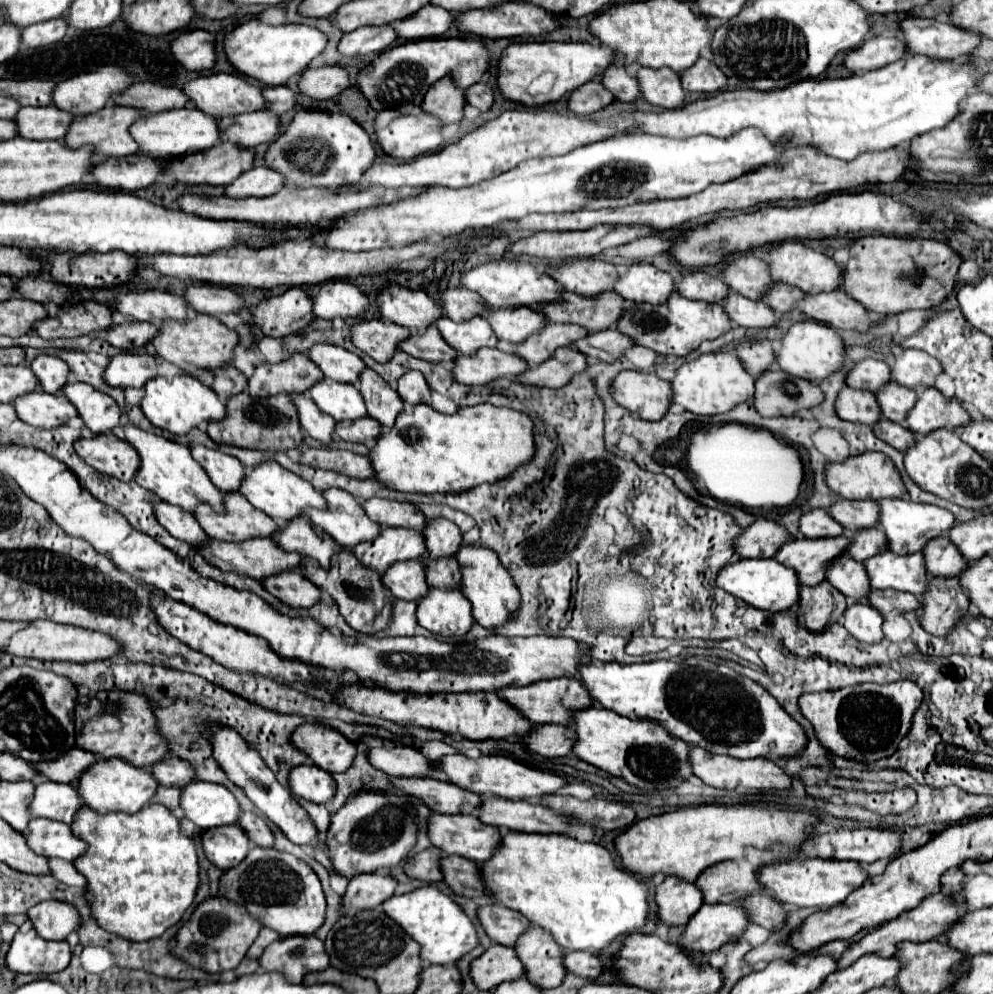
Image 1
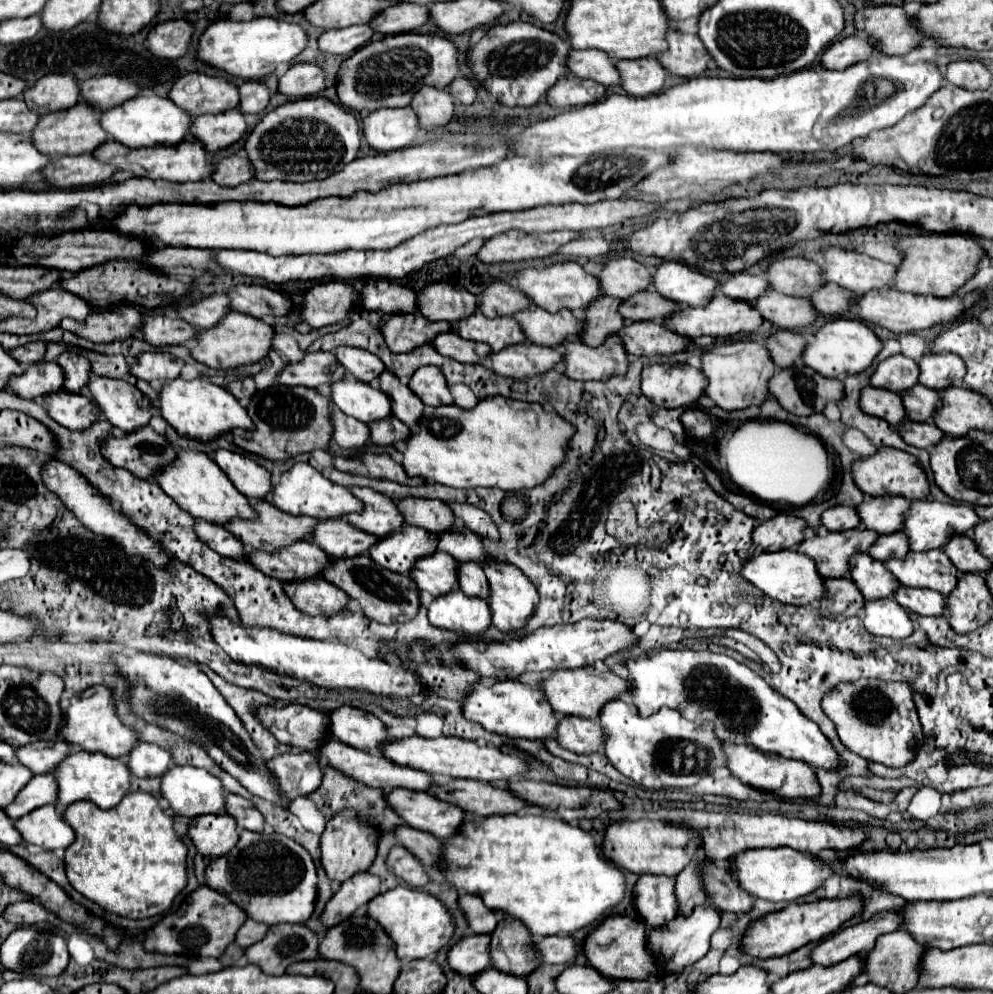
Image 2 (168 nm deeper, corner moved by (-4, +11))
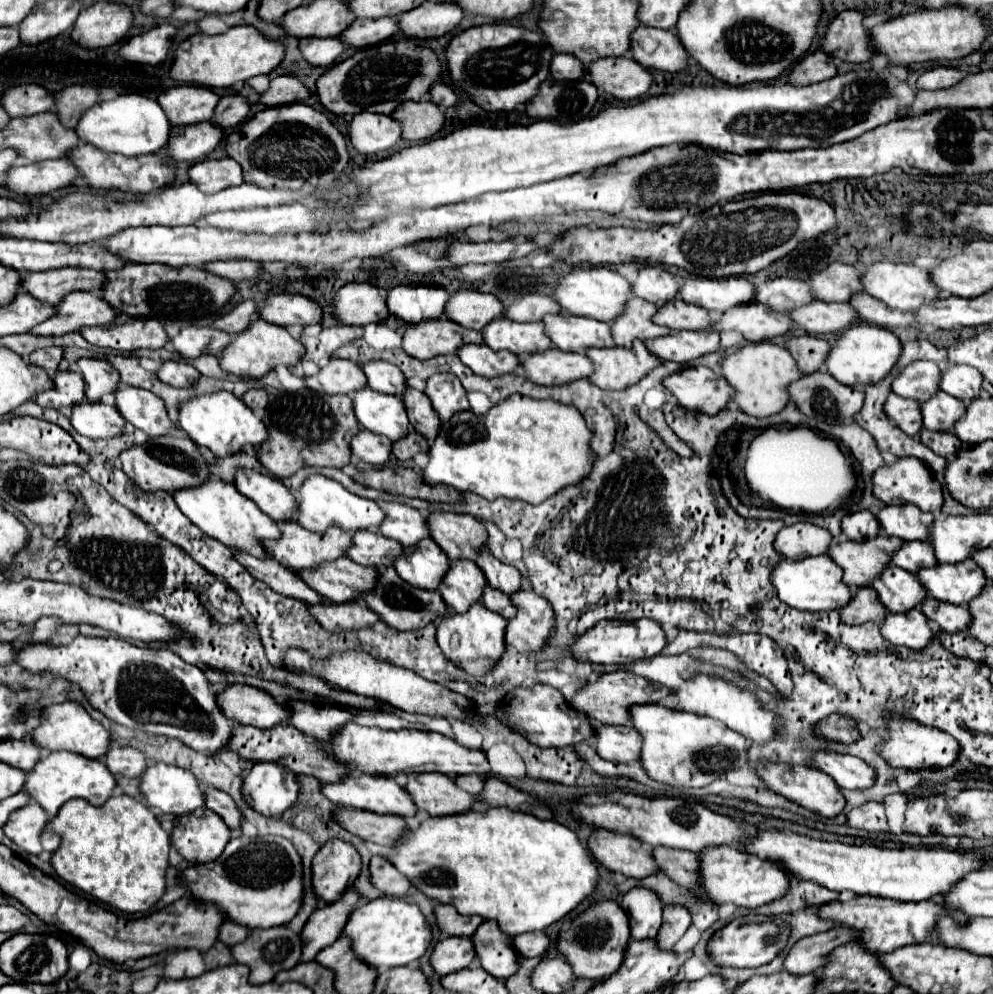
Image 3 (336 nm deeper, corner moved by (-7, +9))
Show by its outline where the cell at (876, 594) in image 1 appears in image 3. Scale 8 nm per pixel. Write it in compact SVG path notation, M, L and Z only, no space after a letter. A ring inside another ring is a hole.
M928 596L922 600L920 610L926 618L934 620L940 626L940 630L944 630L944 632L964 630L968 626L968 608L966 606L940 602L940 600Z

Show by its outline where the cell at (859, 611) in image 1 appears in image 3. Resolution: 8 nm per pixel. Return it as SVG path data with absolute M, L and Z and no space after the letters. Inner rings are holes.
M918 606L904 614L888 612L884 622L880 624L880 634L896 646L914 650L922 650L934 638L932 630L926 626L926 616L920 612Z

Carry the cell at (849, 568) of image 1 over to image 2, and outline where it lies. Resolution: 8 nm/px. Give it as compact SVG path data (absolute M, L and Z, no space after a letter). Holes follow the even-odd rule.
M857 554L851 558L851 580L859 586L867 602L889 598L901 586L889 568L885 568L883 562L873 560L869 554Z

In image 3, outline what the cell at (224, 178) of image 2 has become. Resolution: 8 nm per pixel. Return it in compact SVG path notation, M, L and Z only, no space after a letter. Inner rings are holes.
M222 158L222 160L202 160L196 162L190 170L190 180L198 184L198 188L206 194L220 192L228 186L240 186L242 180L242 168L234 158Z

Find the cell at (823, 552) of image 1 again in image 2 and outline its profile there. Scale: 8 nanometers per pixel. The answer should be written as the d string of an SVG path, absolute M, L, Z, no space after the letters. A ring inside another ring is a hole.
M861 526L855 530L829 532L825 536L809 538L797 550L817 560L821 576L843 578L849 576L849 558L857 552L869 552L877 536L877 532Z

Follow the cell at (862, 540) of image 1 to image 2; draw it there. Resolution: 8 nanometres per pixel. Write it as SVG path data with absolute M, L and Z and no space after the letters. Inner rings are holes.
M895 532L895 534L883 534L869 550L869 556L885 562L885 560L891 560L893 556L905 558L909 550L911 550L909 536L905 536L905 532Z

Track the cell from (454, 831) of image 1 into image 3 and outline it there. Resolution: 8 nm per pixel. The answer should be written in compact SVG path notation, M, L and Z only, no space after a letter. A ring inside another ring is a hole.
M350 774L340 784L324 784L324 796L338 806L370 810L376 814L396 814L402 818L414 818L418 814L418 808L412 796L404 788L400 788L390 776L384 776L382 780L378 780L378 776L370 776L370 774L358 774L358 776Z

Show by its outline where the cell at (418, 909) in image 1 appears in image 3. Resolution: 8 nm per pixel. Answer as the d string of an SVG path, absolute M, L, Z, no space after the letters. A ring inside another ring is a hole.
M390 896L358 904L344 926L344 934L352 938L352 950L358 954L358 958L370 966L376 966L378 970L418 962L432 942L432 928L420 908L404 898Z

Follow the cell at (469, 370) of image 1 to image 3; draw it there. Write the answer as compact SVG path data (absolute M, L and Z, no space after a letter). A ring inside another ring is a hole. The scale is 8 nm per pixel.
M548 348L534 352L520 360L524 378L540 386L560 386L572 380L588 378L592 374L592 362L582 352L562 352Z

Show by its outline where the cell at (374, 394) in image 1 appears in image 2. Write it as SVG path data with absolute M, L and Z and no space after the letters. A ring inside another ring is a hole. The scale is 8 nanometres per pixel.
M383 372L379 376L379 388L381 388L381 392L385 392L391 398L393 416L397 416L407 426L417 424L417 420L423 416L425 406L407 386L403 386L399 382L397 376L393 376L389 372Z

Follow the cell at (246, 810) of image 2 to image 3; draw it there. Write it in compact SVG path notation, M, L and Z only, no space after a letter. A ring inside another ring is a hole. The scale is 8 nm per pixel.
M208 788L206 794L208 794L208 806L206 808L212 808L212 812L220 814L230 828L242 826L242 812L238 810L238 806L230 794L224 794L224 792L212 790L212 788Z

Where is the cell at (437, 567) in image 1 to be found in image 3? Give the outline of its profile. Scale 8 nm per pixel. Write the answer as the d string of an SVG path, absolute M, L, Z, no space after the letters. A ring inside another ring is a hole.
M484 586L482 604L484 604L488 610L498 612L498 614L504 616L504 618L512 618L512 614L516 614L516 610L512 610L512 602L510 602L510 598L508 598L504 592L494 590L492 586Z

